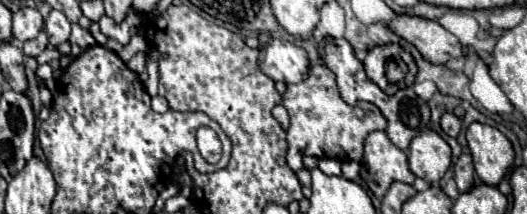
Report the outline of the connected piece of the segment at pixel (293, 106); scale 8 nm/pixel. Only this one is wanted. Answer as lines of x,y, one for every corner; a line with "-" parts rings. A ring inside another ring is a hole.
326,65
310,67
308,77
296,85
288,83
282,93
282,105
288,109
288,165
298,171
304,168
303,157
332,157
340,161
360,161
362,143
370,131
384,131
386,119
372,103
360,101
348,105
338,91
334,73

